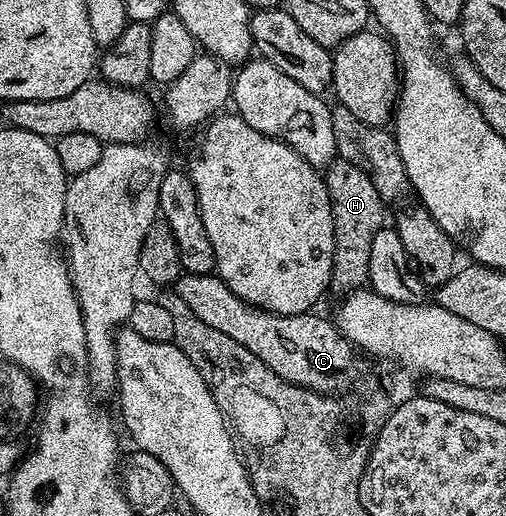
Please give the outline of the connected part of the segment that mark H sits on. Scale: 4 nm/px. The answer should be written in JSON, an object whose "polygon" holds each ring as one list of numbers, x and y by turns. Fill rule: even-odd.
{"polygon":[[335,160,324,170,334,221,334,255,330,290,338,293,338,296,361,290,369,283,372,240,376,232,384,229,385,222,382,221,386,218,385,212,382,211,384,203,380,192,376,192,376,184,372,184,372,180,357,161,346,161,350,162]]}

